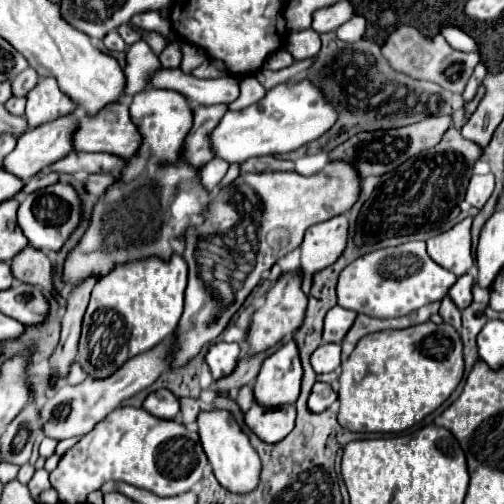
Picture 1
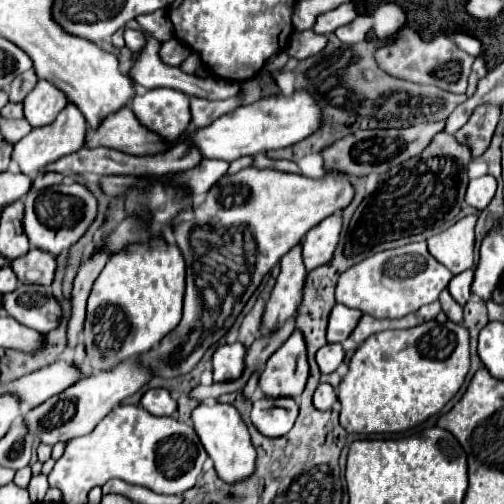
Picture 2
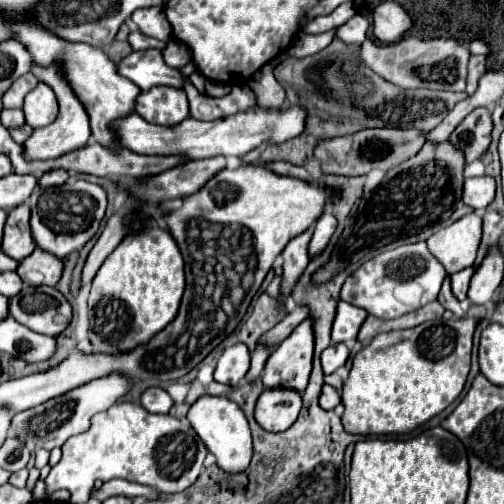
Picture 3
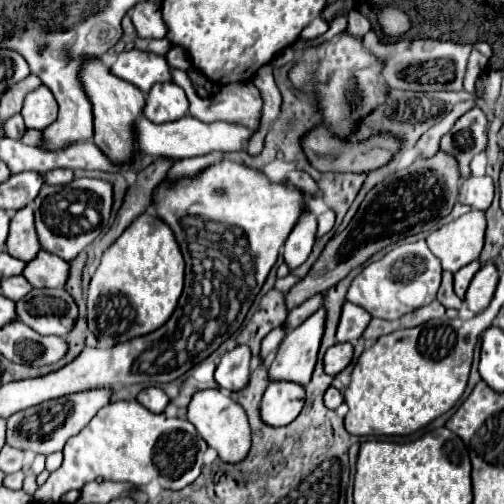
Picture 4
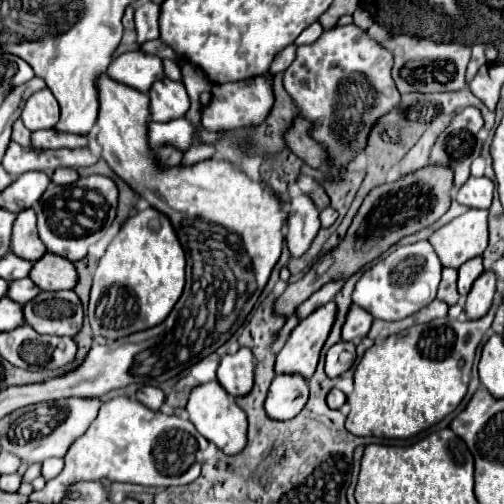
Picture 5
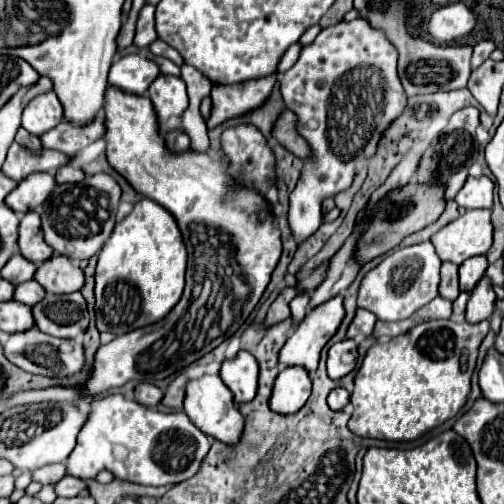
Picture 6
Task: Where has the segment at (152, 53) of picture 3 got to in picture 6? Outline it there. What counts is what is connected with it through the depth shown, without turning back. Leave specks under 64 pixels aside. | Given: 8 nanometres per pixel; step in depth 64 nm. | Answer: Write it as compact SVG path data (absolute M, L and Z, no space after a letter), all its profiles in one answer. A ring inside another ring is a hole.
M128 54L122 58L116 58L110 66L108 84L132 92L132 94L144 94L148 86L160 76L160 68L154 60L142 56L142 54Z

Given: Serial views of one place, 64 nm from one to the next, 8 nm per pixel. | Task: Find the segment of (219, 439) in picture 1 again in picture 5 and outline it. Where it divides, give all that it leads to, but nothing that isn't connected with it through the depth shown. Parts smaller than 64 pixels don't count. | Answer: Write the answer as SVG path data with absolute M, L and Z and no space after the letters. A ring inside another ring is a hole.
M216 380L194 388L192 394L190 394L186 410L188 410L190 422L196 426L196 430L208 442L212 442L216 448L220 448L226 456L236 456L236 454L240 454L244 450L244 446L246 446L246 430L248 430L246 414L234 402L234 398Z

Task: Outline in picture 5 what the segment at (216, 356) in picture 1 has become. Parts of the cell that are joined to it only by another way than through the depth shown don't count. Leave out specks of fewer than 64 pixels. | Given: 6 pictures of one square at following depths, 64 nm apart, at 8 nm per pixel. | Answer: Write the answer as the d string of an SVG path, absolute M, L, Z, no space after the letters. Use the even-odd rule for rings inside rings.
M240 348L234 354L226 354L218 366L216 380L230 396L244 396L248 388L252 388L254 362L252 352L248 348Z

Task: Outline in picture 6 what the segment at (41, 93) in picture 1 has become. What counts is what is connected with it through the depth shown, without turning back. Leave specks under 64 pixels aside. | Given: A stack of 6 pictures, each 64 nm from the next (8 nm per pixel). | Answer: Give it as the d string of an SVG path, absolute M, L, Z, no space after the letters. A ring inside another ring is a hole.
M44 92L32 98L22 114L22 126L36 136L48 132L60 122L62 122L62 108L54 92Z

